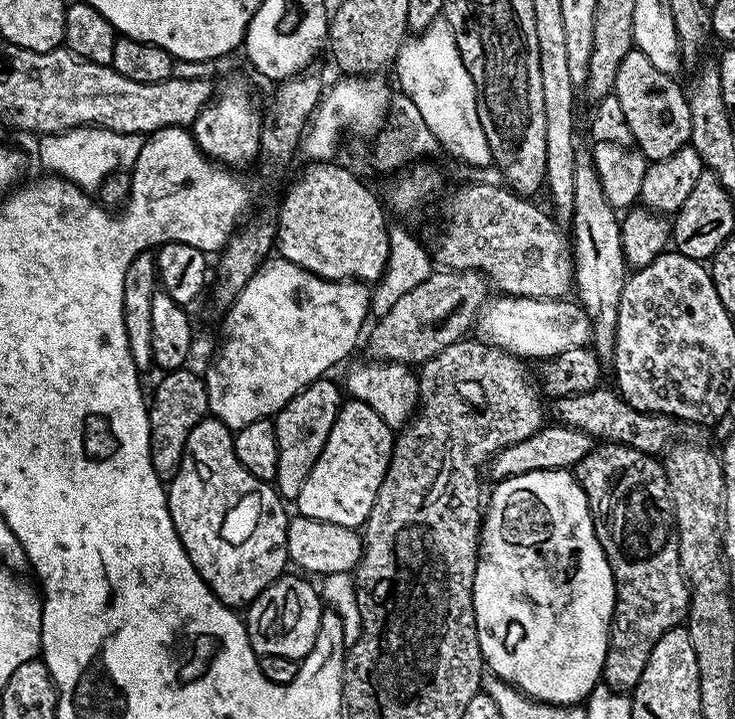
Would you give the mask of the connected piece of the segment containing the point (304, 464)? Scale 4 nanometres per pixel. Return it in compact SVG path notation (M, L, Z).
M332 378L315 380L310 386L303 388L274 417L278 438L278 470L274 487L285 501L295 502L298 498L298 490L302 490L306 478L310 478L310 470L314 470L314 462L318 462L318 454L322 454L326 438L330 438L330 430L340 410L342 397L335 382L328 379Z

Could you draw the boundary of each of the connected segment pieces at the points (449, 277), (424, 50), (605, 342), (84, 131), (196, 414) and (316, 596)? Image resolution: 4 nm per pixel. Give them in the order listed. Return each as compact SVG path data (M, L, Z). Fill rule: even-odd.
M433 271L421 285L415 286L414 290L407 291L402 298L399 298L388 314L375 321L376 325L373 326L372 333L370 333L371 328L367 333L366 344L368 340L368 348L376 355L373 357L377 361L409 366L425 364L430 358L442 354L446 346L465 339L469 335L477 316L480 315L480 309L489 299L488 288L490 289L489 281L478 272Z
M437 18L423 32L405 39L394 61L396 76L400 79L399 91L409 96L418 106L437 145L461 160L461 165L488 165L492 163L482 122L478 122L476 87L458 54L454 34L447 20ZM411 38L413 40L411 40Z
M577 155L574 170L574 214L570 225L572 231L570 252L574 257L574 288L577 293L580 291L578 302L592 320L591 347L604 362L611 361L616 349L620 291L624 289L626 279L620 221L617 209L612 207L612 203L602 190L602 182L598 178L591 155Z
M85 126L65 132L44 134L40 140L40 160L49 173L64 177L85 190L99 189L100 183L112 172L131 169L142 150L145 137L122 134L114 130Z
M185 366L164 372L156 393L150 396L150 462L154 466L154 474L158 474L158 478L165 482L170 482L178 474L190 430L194 430L194 426L198 426L198 422L209 415L208 388L203 375L190 369Z
M281 576L247 609L248 641L257 657L282 654L282 658L299 662L312 652L316 636L320 633L322 596L306 581L299 580L304 578L296 576Z

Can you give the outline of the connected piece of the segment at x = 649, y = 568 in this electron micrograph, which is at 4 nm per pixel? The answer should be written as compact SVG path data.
M605 443L603 446L588 452L586 458L582 458L582 462L576 465L574 475L586 494L588 505L592 511L592 518L596 521L597 529L599 529L596 537L606 554L608 565L612 568L612 576L616 579L616 605L612 611L612 627L608 637L608 653L604 659L602 680L609 688L631 690L636 687L636 683L642 678L642 670L646 670L646 662L650 658L650 650L654 650L658 638L662 638L662 634L666 634L671 628L683 625L688 614L688 584L684 581L684 575L678 562L678 530L676 529L676 519L674 518L674 506L668 493L668 479L664 473L663 463L655 455L628 448L625 444L610 443Z

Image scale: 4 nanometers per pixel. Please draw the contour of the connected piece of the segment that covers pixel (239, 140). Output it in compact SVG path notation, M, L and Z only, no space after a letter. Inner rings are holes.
M228 80L224 85L219 85L218 95L211 104L194 118L190 131L196 145L204 155L209 156L218 164L223 164L233 170L243 169L243 164L248 164L257 159L260 154L260 126L262 112L256 109L256 100L248 89L244 80Z

